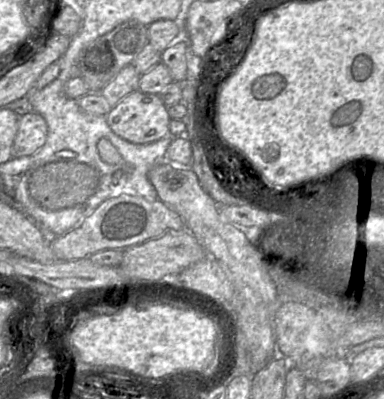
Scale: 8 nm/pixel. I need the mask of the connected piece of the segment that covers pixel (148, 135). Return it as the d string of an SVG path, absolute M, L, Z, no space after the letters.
M135 90L105 117L113 132L131 143L151 143L169 135L171 118L158 94Z

